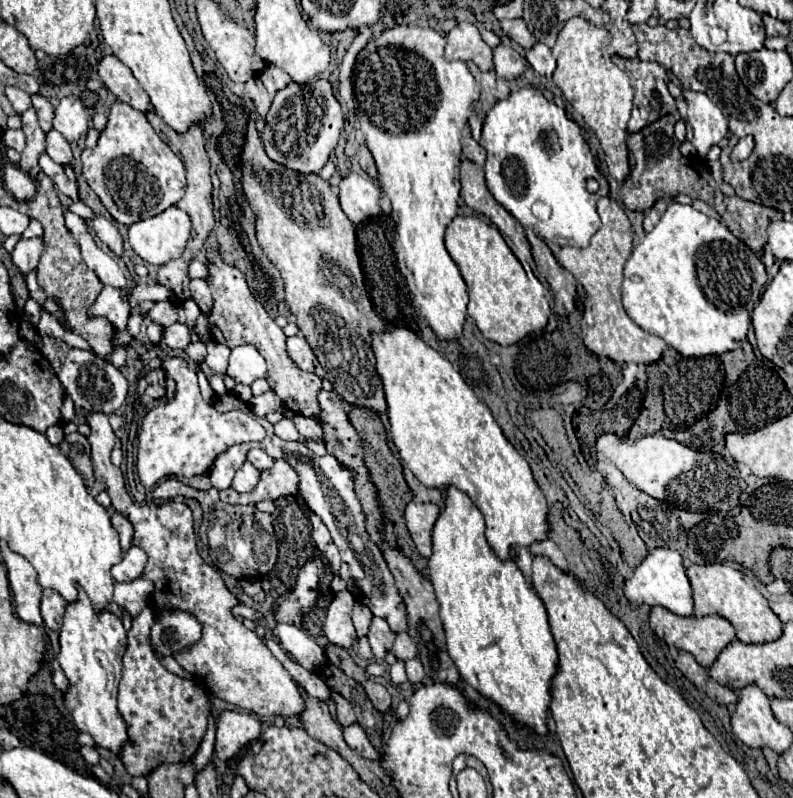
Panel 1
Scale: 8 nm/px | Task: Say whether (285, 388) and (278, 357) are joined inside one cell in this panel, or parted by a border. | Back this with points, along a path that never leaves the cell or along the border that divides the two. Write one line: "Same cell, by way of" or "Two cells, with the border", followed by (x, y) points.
Same cell, by way of (281, 373)

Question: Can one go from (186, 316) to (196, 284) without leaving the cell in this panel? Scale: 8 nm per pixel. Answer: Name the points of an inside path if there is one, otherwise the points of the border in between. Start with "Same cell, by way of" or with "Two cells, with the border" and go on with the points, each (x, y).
Two cells, with the border (191, 297), (192, 300), (194, 300), (194, 302), (196, 302), (196, 304), (198, 304), (198, 306), (200, 307), (201, 313)

